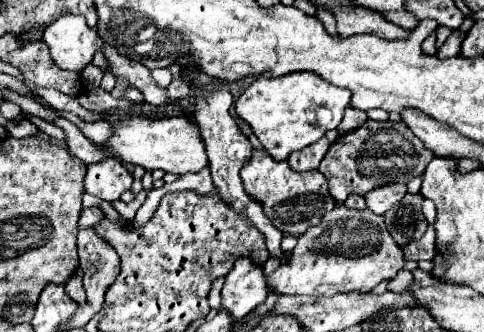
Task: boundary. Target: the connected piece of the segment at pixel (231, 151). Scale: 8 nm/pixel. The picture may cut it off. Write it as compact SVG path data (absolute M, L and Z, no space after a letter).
M218 90L214 94L208 96L200 96L196 100L196 110L194 110L194 118L200 126L200 134L204 138L206 144L206 154L208 154L208 162L210 162L210 170L212 170L212 180L214 186L218 188L220 196L224 196L224 200L228 200L228 204L232 204L232 208L240 214L246 214L248 220L252 220L252 224L256 224L256 228L264 234L266 238L266 248L270 252L270 256L280 258L282 250L280 250L280 242L282 242L282 232L278 228L272 226L272 222L266 218L264 210L260 208L260 204L256 204L246 192L244 192L244 184L240 180L240 168L242 164L248 162L248 156L252 154L252 146L248 142L248 138L238 130L234 118L230 116L230 106L232 106L232 96L226 90Z

